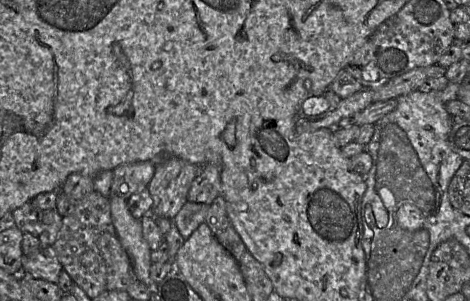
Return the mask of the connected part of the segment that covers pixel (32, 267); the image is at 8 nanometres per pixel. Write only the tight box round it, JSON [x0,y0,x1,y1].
[21,246,63,283]

